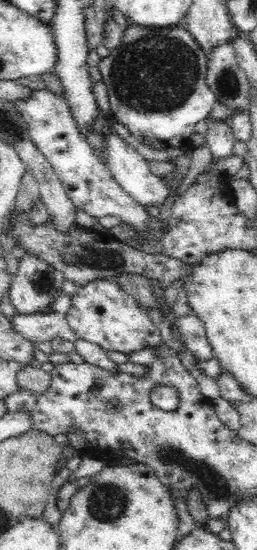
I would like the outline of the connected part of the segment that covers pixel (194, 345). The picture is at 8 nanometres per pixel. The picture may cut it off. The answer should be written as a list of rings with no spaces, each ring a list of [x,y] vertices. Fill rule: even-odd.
[[[195,313],[176,319],[176,331],[181,334],[183,346],[197,361],[207,361],[214,356],[212,346],[206,336],[206,329],[201,318]]]

